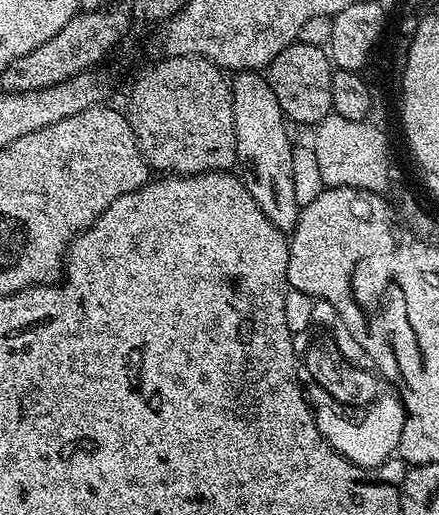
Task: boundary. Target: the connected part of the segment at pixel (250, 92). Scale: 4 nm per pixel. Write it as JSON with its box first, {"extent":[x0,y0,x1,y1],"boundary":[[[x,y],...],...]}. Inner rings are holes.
{"extent":[232,71,300,232],"boundary":[[[240,71],[233,76],[232,117],[236,125],[236,149],[238,163],[246,166],[244,182],[248,193],[260,205],[266,217],[278,229],[293,232],[298,224],[300,204],[296,201],[293,181],[293,153],[295,144],[290,143],[290,131],[286,114],[276,101],[269,78],[258,71]]]}

